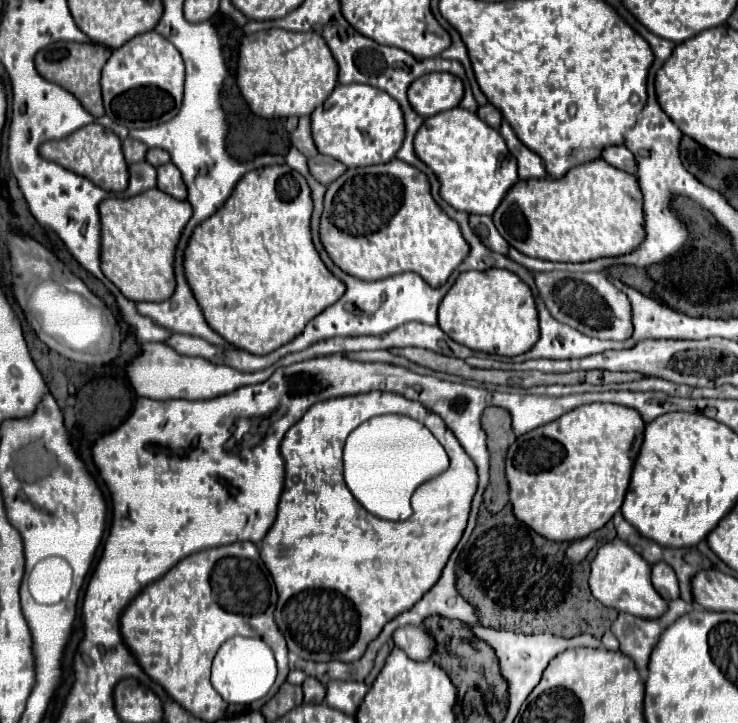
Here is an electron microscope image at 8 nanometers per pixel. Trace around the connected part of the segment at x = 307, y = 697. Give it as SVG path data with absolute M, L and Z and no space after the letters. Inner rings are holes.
M306 678L304 684L304 702L306 704L322 704L326 696L326 686L316 678Z

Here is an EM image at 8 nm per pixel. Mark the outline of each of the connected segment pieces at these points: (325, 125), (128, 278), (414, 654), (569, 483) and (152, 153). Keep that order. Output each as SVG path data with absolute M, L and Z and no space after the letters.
M368 84L336 86L326 102L312 112L312 138L320 154L332 156L348 168L384 164L396 156L404 142L406 126L400 104Z
M152 188L132 198L106 198L100 202L100 220L102 220L102 272L114 282L120 292L134 302L164 302L176 290L174 276L174 254L184 226L192 218L192 206L188 200L176 200L170 194Z
M402 626L392 638L396 646L400 646L408 658L416 662L424 662L436 652L436 640L432 640L432 636L428 636L428 632L420 626Z
M596 402L520 436L506 456L514 516L554 542L580 540L600 530L622 506L644 428L636 410Z
M150 148L148 150L148 156L146 160L152 164L152 166L162 166L162 164L168 164L170 162L170 154L166 150L160 150L160 148Z

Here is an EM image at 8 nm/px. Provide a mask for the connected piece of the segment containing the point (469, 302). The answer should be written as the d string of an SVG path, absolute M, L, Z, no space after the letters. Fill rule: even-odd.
M490 268L488 272L462 272L440 302L438 326L456 342L486 354L518 356L540 338L534 296L514 272Z

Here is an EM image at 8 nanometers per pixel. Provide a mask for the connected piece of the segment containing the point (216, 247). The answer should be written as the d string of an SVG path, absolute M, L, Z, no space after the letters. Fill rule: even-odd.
M274 164L244 174L232 200L194 230L184 260L188 284L192 286L206 322L236 348L248 350L250 354L274 352L300 336L314 316L324 312L332 302L338 302L346 292L344 282L326 268L314 248L310 230L312 210L312 190L306 178L288 164Z

